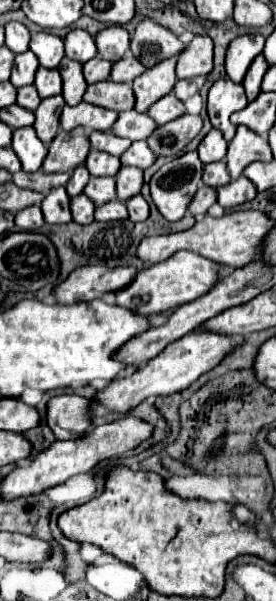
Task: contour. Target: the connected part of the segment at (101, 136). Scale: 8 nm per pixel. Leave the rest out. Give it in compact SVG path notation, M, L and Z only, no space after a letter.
M91 132L89 142L91 142L91 148L109 152L113 156L121 156L121 152L125 152L125 148L131 146L129 140L117 138L113 132Z

